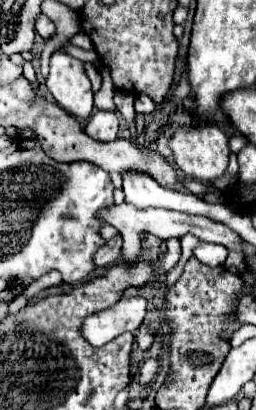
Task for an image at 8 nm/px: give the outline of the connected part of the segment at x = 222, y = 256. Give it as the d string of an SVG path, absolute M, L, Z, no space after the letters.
M199 242L193 250L193 256L207 266L223 266L225 260L227 260L227 248L221 246L221 244Z

